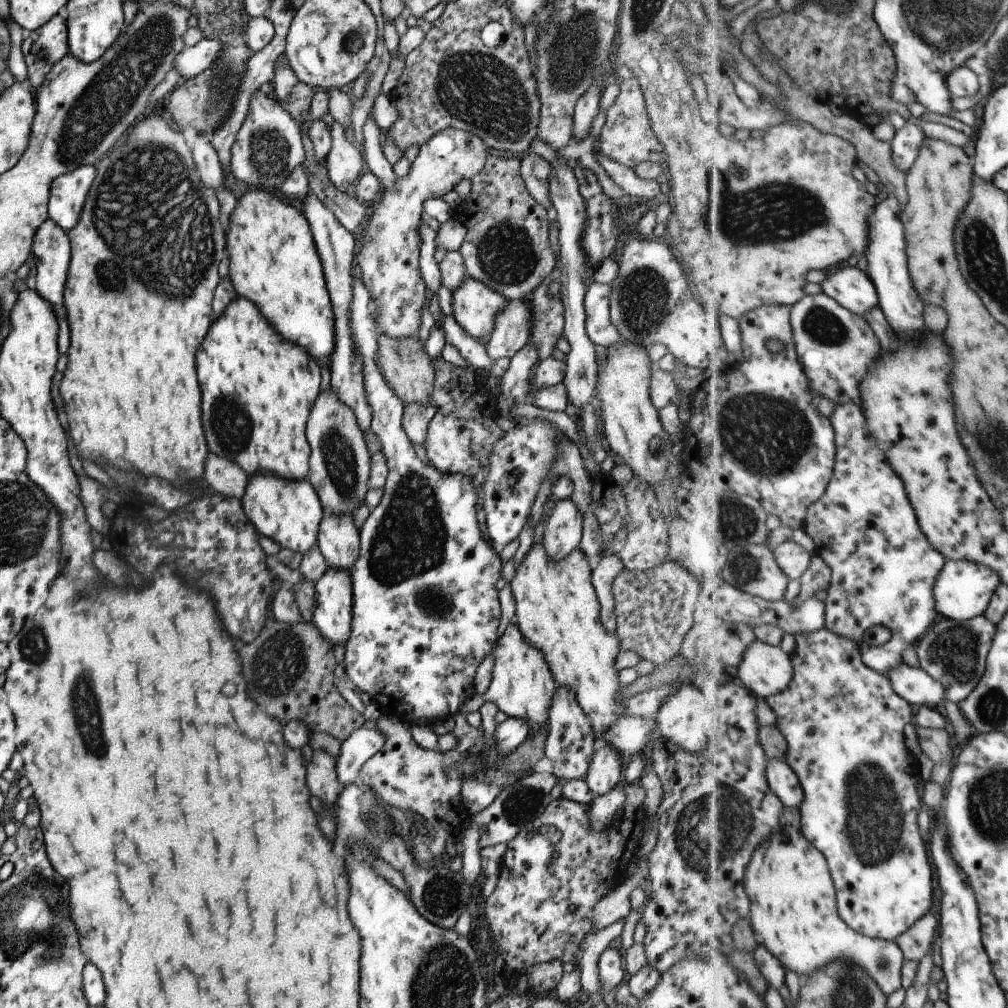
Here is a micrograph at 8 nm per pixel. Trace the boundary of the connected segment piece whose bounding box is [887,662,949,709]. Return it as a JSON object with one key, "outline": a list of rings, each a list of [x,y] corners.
{"outline":[[[904,662],[887,674],[896,690],[916,709],[940,706],[949,700],[944,683],[936,680],[921,666],[912,667]]]}

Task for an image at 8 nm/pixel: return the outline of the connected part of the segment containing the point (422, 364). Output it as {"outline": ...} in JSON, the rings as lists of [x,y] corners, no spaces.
{"outline":[[[378,330],[379,350],[378,366],[380,372],[386,380],[386,384],[390,386],[398,398],[402,399],[405,404],[426,404],[432,396],[432,388],[434,386],[435,374],[434,366],[432,366],[432,359],[426,353],[424,344],[418,336],[412,338],[390,338],[384,332]]]}

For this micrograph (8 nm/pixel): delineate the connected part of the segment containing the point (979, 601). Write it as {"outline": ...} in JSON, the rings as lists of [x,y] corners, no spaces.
{"outline":[[[948,560],[936,586],[938,610],[945,617],[958,621],[969,621],[986,614],[1003,582],[1001,574],[994,567],[976,561]]]}

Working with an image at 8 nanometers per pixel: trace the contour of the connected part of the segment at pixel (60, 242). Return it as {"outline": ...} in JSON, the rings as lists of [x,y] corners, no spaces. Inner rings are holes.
{"outline":[[[46,218],[36,230],[36,234],[34,234],[31,250],[36,265],[35,291],[46,298],[48,302],[52,302],[54,310],[58,312],[57,317],[60,317],[60,319],[58,320],[58,340],[56,345],[60,354],[66,354],[70,346],[70,325],[68,324],[68,318],[66,318],[66,310],[64,310],[64,290],[66,290],[65,284],[68,278],[68,268],[70,268],[70,252],[72,252],[67,231],[60,228],[54,220]]]}

